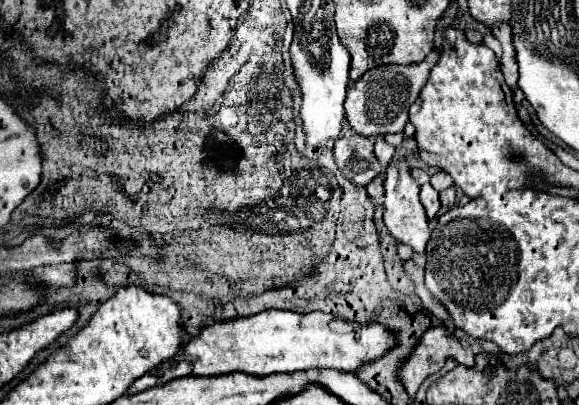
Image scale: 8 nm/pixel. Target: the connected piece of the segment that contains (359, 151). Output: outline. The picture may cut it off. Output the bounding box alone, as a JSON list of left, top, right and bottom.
[333,133,383,197]

